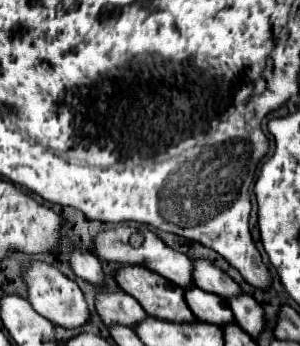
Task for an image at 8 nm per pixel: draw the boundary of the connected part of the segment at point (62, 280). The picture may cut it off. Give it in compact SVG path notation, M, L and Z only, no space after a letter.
M32 261L24 269L24 281L28 283L28 301L34 307L34 311L38 311L42 317L46 317L54 325L64 329L78 329L90 321L92 315L80 287L74 281L70 281L66 275L62 275L56 267L40 261Z

